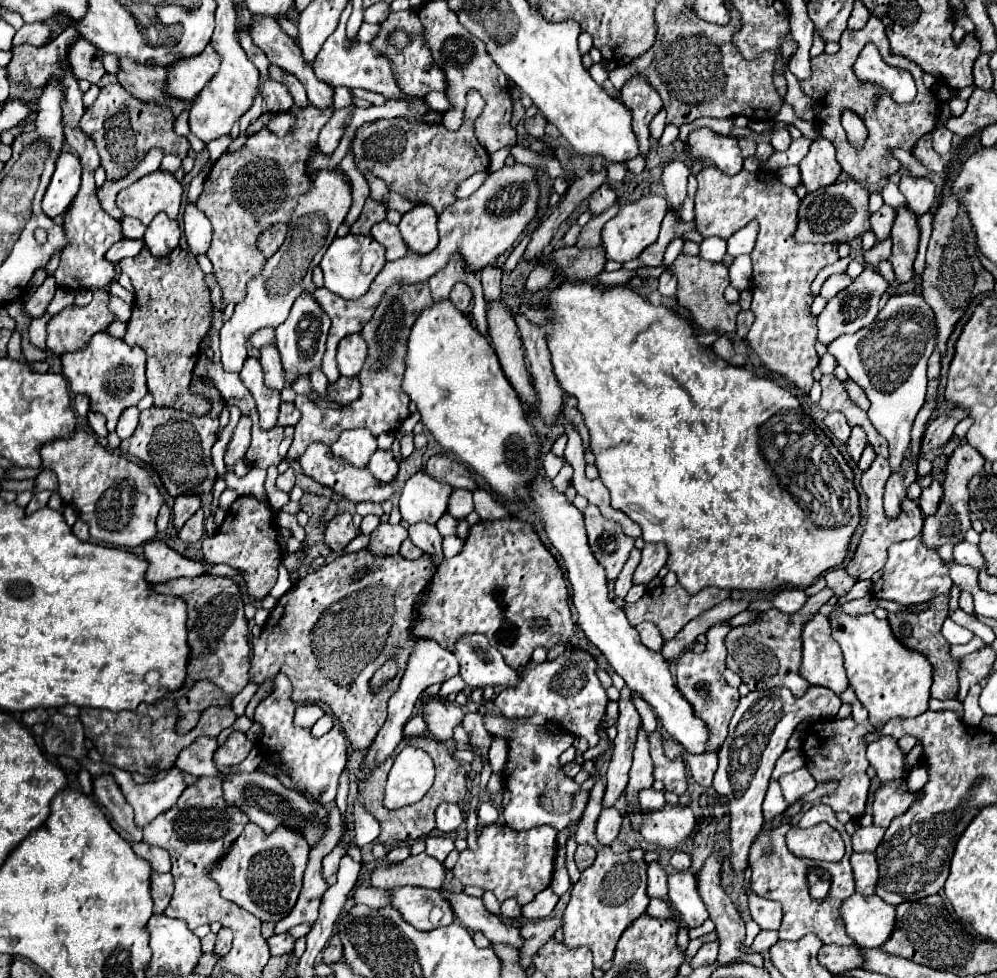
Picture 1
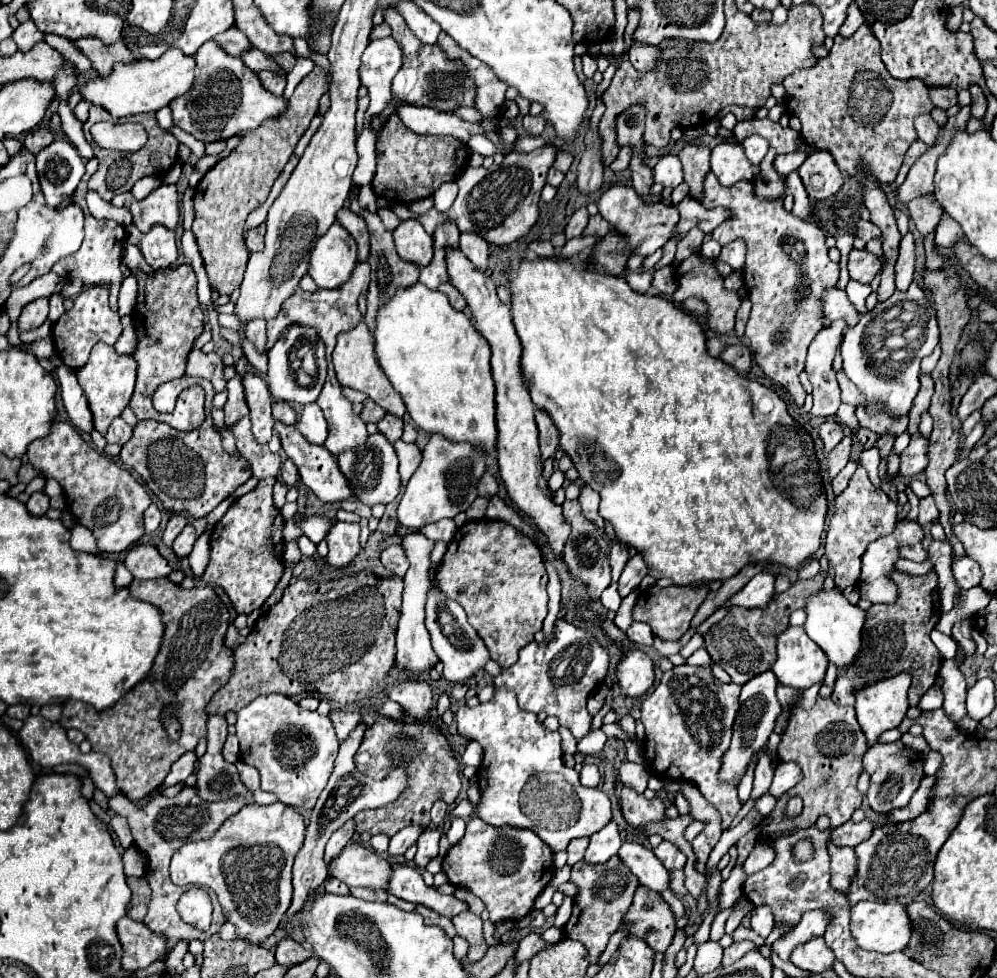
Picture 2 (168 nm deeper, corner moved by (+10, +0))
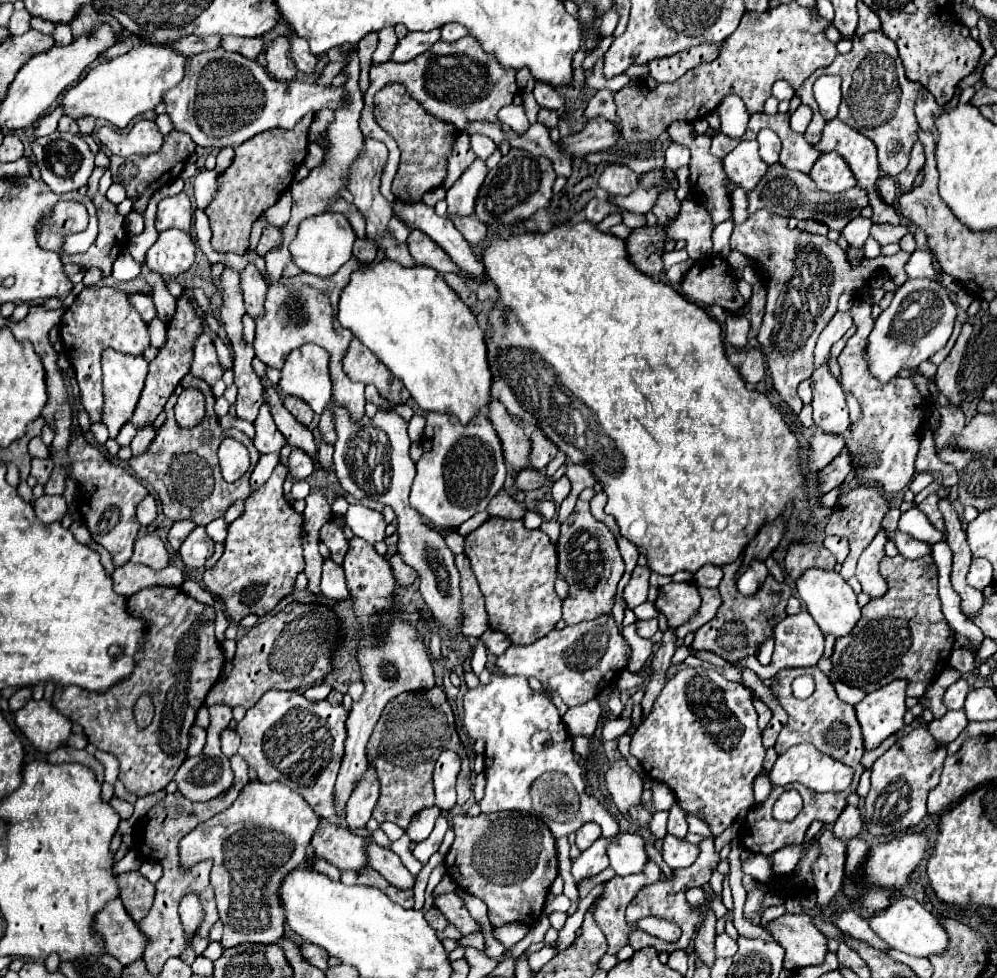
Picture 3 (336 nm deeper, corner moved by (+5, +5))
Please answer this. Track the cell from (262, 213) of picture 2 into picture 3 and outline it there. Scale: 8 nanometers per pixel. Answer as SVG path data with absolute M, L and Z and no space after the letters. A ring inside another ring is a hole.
M261 217L253 223L249 239L249 250L251 250L252 252L255 252L255 249L262 235L262 231L266 226L268 226L268 223Z

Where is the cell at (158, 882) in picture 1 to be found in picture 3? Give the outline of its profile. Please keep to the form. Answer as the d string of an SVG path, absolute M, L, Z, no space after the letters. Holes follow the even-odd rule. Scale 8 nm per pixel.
M127 872L119 874L119 886L121 886L121 900L129 916L139 922L143 916L147 916L147 910L153 904L155 886L143 878L139 872Z

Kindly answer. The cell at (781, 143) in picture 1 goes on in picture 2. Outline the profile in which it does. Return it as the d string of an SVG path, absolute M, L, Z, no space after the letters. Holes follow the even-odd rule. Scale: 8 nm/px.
M768 117L766 119L748 119L748 121L740 121L736 127L734 127L734 137L738 143L742 143L748 135L762 135L764 139L768 139L768 143L776 149L778 155L782 153L792 153L798 143L800 143L800 133L790 129L790 127L782 127L780 123L776 121L770 121Z

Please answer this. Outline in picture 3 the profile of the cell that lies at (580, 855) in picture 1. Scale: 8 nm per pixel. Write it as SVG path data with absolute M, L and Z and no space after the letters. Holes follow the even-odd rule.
M585 824L577 830L575 844L579 850L587 850L587 846L591 846L591 842L595 842L599 836L601 836L601 828L597 824Z

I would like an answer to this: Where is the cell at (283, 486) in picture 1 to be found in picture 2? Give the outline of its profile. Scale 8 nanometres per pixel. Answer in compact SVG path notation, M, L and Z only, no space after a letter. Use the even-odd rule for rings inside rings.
M286 459L286 461L282 463L282 469L280 469L280 479L282 479L288 487L294 487L294 485L296 485L296 481L300 479L298 469L296 469L296 465L294 465L290 459Z

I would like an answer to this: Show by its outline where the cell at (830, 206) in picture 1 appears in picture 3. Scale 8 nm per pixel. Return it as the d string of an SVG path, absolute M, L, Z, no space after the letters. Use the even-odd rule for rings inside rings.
M873 224L871 226L871 236L881 244L891 244L891 242L899 242L909 230L905 226L887 226L887 224Z

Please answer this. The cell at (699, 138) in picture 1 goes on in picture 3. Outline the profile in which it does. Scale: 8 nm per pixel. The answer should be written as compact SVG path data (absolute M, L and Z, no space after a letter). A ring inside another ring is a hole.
M743 140L723 158L723 170L729 180L733 180L743 190L751 190L767 172L767 164L761 160L757 142Z

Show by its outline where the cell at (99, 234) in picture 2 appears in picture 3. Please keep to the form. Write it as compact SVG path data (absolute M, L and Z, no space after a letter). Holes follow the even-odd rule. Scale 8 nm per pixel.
M95 168L89 178L89 192L87 196L93 200L99 218L99 236L89 252L83 254L61 254L63 264L79 264L83 268L99 268L103 276L111 276L111 268L115 258L121 254L123 244L127 246L127 232L125 232L125 218L117 212L117 206L111 204L105 196L97 192L99 178L107 168Z

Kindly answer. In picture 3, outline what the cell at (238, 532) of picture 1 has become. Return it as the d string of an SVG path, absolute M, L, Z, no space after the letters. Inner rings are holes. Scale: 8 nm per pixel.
M277 464L267 484L245 500L245 512L229 524L223 556L203 574L205 588L225 600L227 614L237 624L247 614L263 616L271 612L285 596L293 592L295 578L303 570L303 516L297 514L283 498L285 478L287 468Z

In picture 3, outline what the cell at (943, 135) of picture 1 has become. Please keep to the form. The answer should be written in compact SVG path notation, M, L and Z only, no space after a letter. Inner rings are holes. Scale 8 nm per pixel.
M929 92L925 96L921 96L915 104L915 116L917 116L917 122L923 130L933 130L935 118L939 118L941 112L943 112L943 108L935 102L935 98Z

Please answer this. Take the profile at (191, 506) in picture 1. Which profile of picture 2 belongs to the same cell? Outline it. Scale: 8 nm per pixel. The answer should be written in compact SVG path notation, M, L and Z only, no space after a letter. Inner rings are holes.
M172 515L172 519L168 521L168 525L166 525L166 531L164 531L164 537L162 537L162 541L164 541L164 545L166 547L172 547L172 543L174 543L174 539L182 533L182 529L186 527L186 517L184 515Z

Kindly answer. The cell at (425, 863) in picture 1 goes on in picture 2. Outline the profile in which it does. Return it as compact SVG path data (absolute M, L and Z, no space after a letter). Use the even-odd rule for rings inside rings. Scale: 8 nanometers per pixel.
M350 843L328 863L328 873L348 887L386 889L386 879L390 879L390 861L362 843Z

